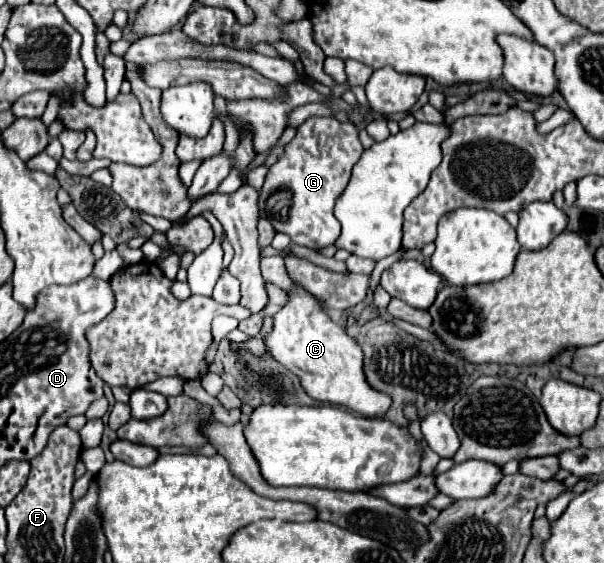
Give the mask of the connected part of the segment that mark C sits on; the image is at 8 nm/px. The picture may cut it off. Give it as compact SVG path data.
M293 282L293 288L287 290L287 296L287 304L273 316L273 334L263 338L267 350L277 358L277 362L299 376L311 398L347 406L349 410L369 418L383 414L391 406L391 398L367 386L363 374L363 352L357 340L329 316L313 294L305 292L303 286L297 286L297 282Z

